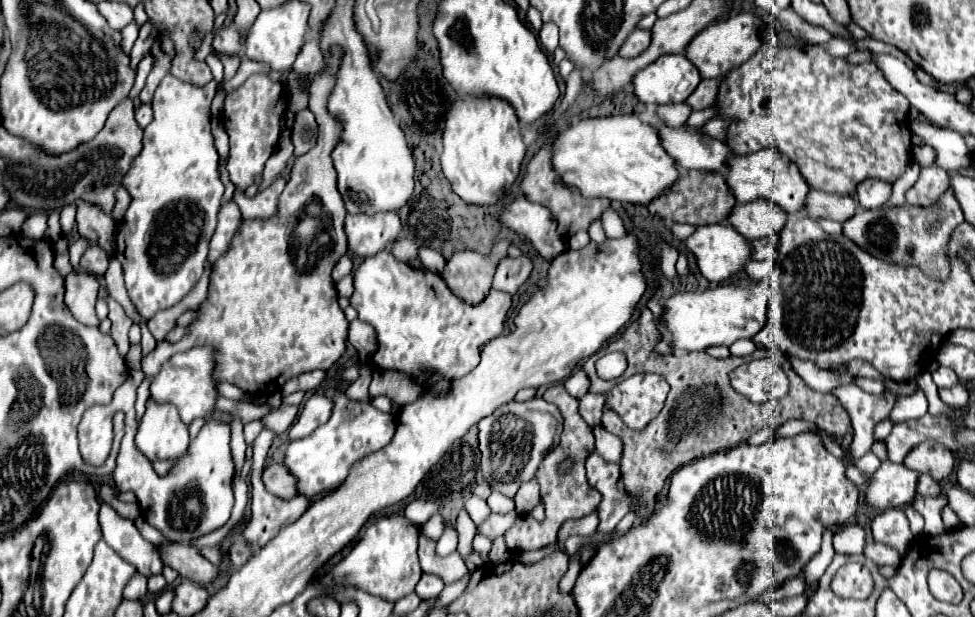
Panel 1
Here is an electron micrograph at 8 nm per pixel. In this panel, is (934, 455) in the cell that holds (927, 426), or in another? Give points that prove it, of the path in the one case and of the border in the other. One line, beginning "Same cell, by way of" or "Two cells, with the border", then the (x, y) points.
Two cells, with the border (903, 463), (903, 460), (907, 457), (907, 454), (915, 446), (921, 444), (921, 442), (929, 441), (935, 444), (946, 446), (947, 448), (951, 449)

